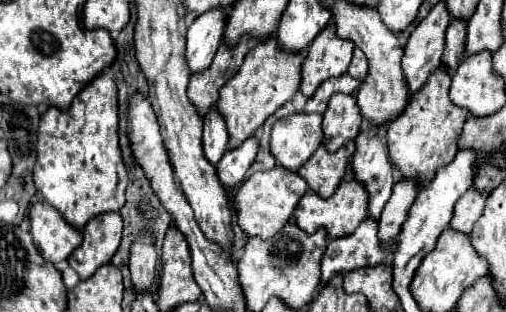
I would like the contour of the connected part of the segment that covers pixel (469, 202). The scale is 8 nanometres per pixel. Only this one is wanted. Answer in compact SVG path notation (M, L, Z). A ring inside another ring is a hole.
M476 187L468 189L468 193L464 193L464 197L460 197L460 201L454 207L454 217L450 221L450 227L462 233L470 233L474 223L482 217L486 197L488 195Z

